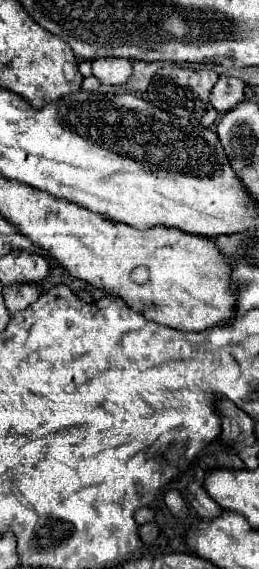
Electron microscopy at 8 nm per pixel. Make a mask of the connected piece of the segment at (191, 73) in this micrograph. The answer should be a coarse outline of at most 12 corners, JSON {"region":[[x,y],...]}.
{"region":[[159,69],[149,85],[155,107],[213,127],[219,75],[211,69]]}

